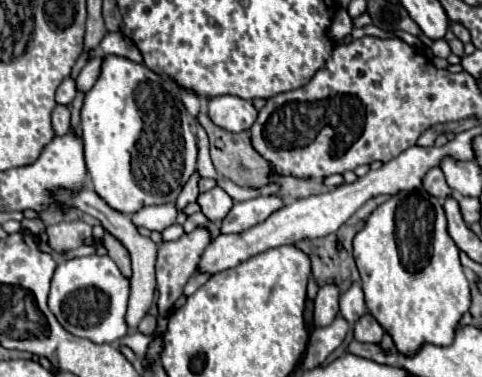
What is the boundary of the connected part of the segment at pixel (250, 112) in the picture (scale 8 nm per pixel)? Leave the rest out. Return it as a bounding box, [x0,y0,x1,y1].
[209,95,257,133]

